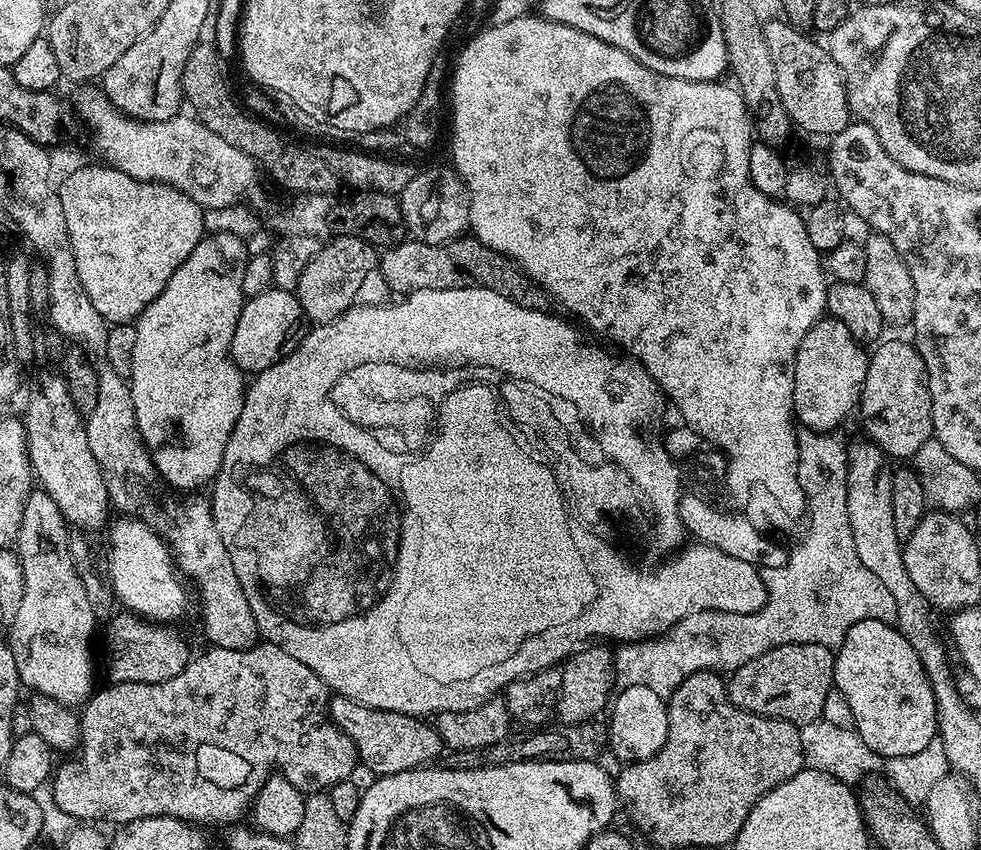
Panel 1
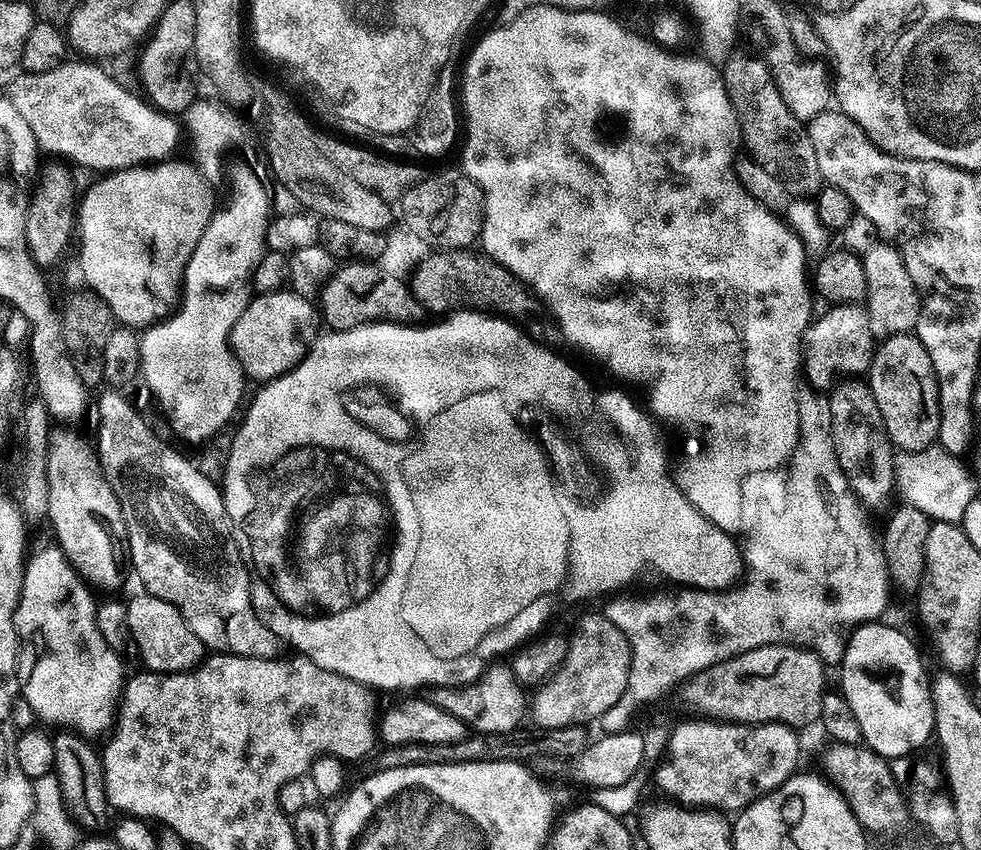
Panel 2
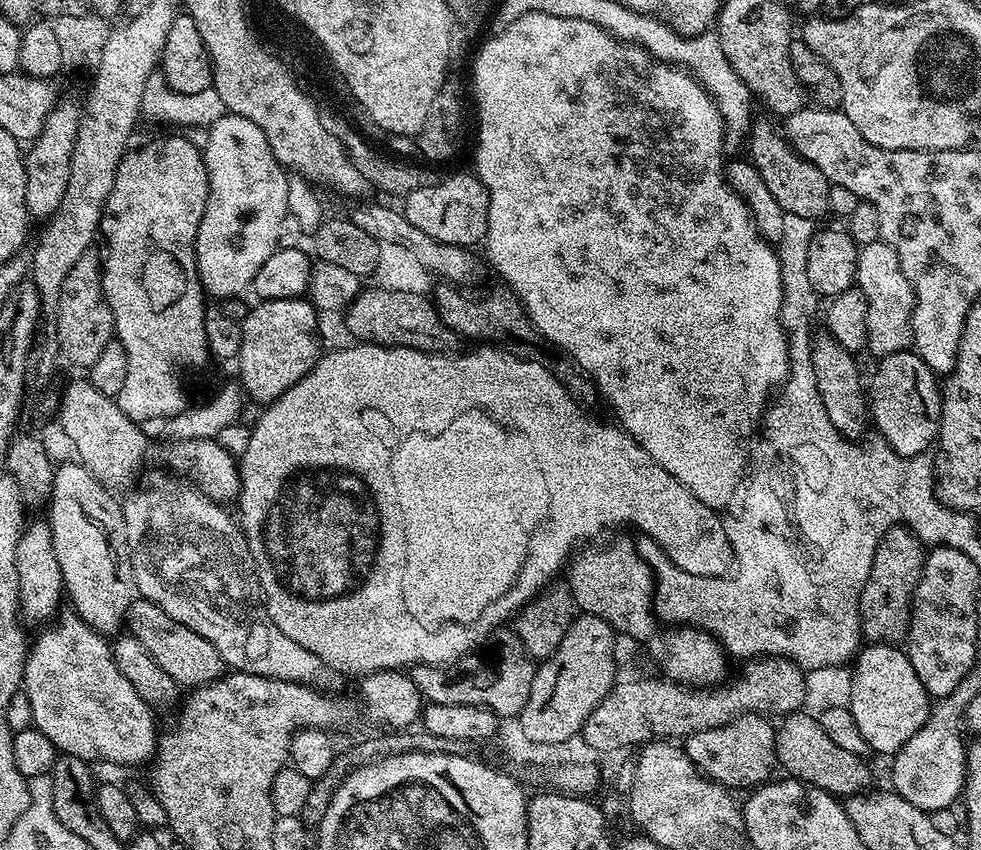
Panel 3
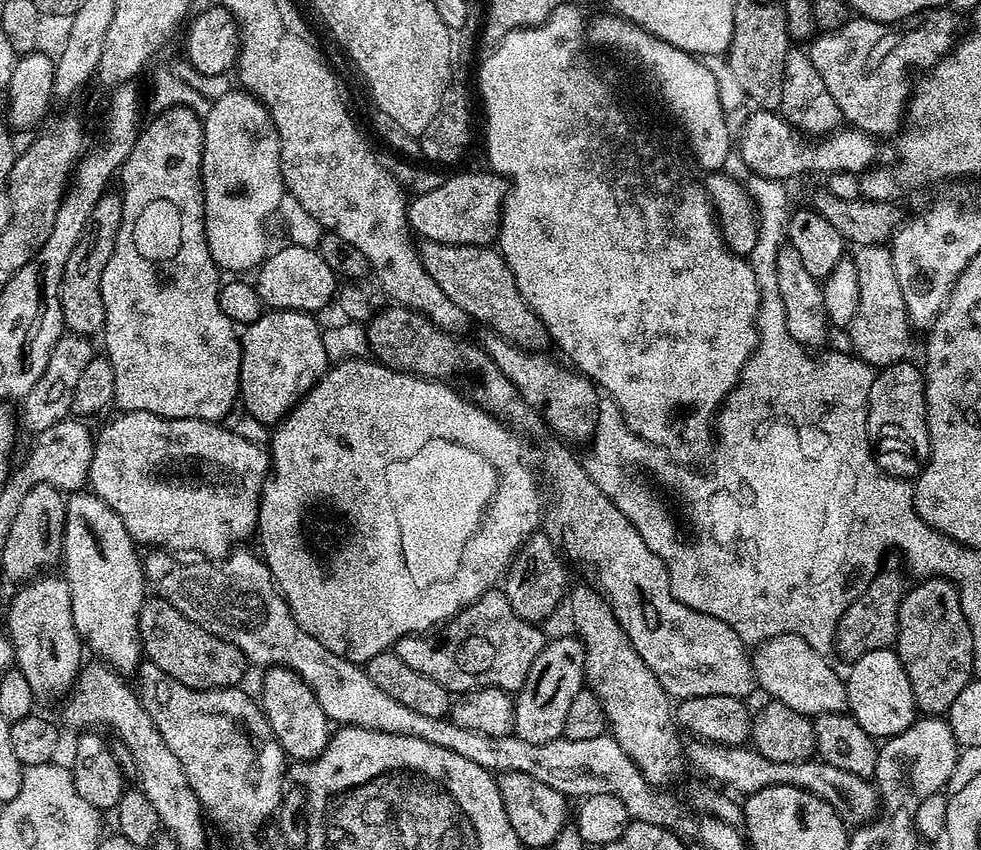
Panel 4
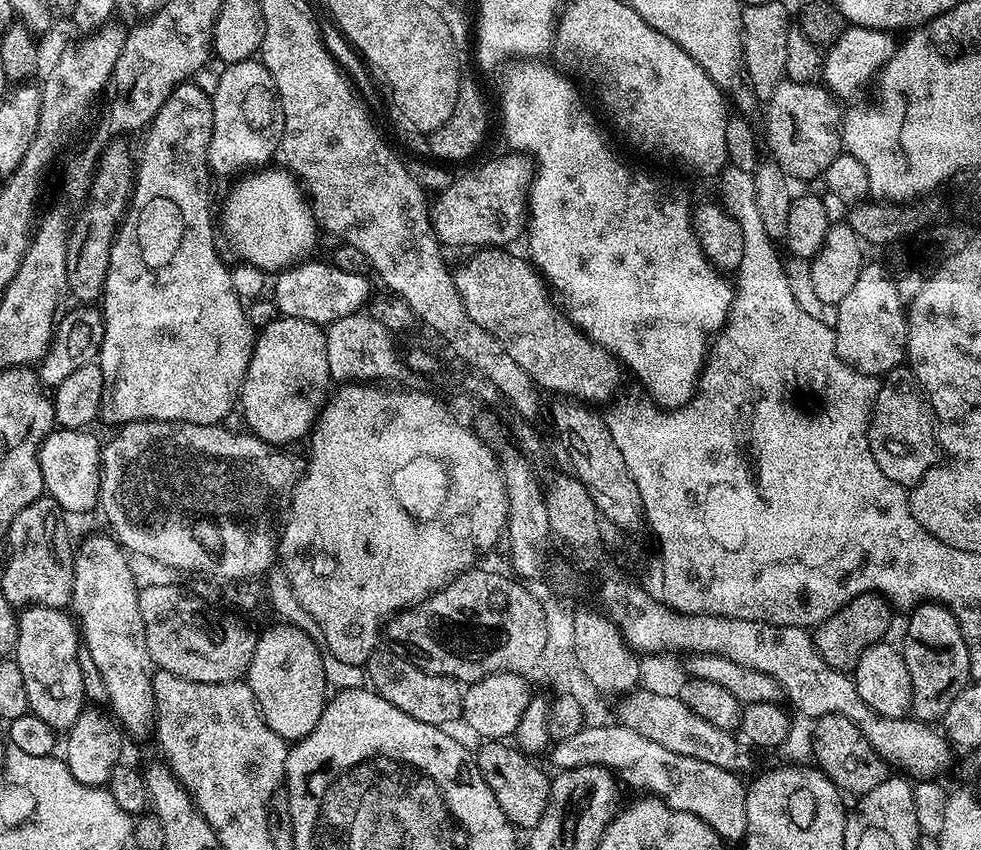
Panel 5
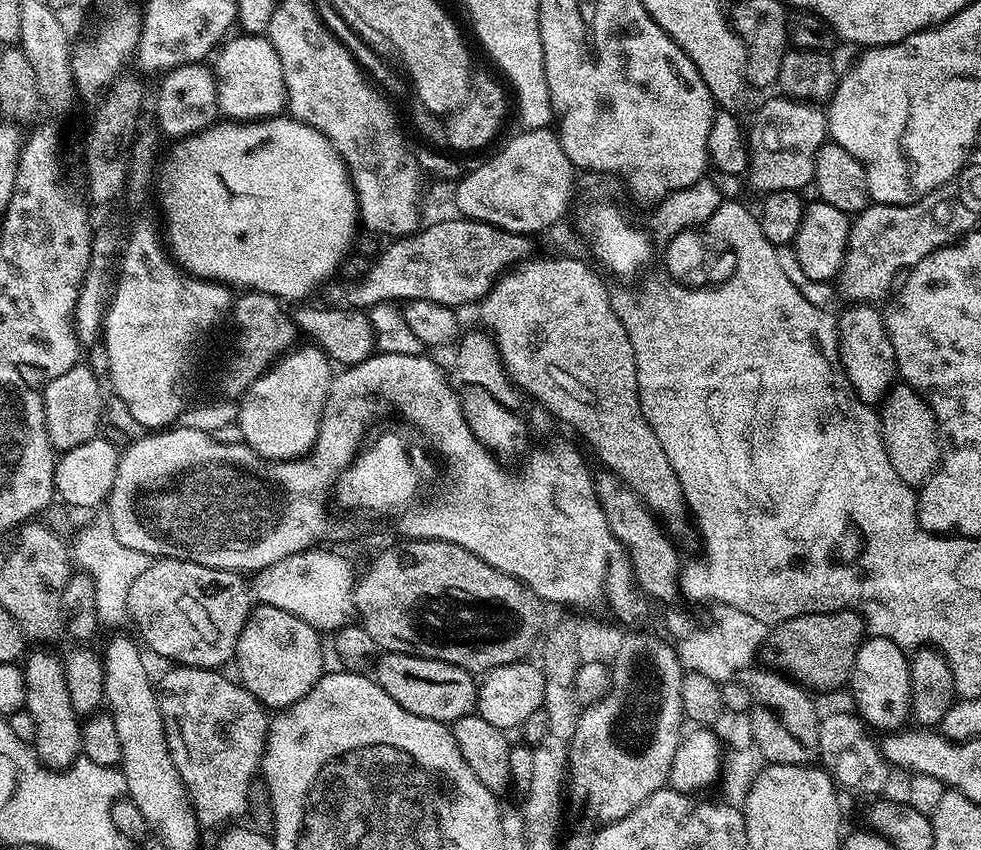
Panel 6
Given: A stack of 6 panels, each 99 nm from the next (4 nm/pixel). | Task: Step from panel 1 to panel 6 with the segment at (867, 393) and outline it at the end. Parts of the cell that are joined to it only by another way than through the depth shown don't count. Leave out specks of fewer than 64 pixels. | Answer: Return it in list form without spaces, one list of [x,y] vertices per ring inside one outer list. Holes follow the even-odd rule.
[[[897,382],[884,395],[878,415],[880,437],[884,440],[890,466],[894,466],[894,474],[898,474],[902,482],[922,486],[936,471],[942,459],[940,429],[936,426],[932,407],[909,384]]]

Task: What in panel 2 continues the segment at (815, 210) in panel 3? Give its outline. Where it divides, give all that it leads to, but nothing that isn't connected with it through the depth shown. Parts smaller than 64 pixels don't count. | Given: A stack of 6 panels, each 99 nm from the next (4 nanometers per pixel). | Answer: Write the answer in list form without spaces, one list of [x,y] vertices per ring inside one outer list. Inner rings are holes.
[[[734,54],[725,61],[721,71],[727,97],[738,118],[743,149],[780,178],[789,197],[815,197],[824,183],[811,137],[803,130],[803,121],[796,119],[782,100],[763,59],[752,56]]]

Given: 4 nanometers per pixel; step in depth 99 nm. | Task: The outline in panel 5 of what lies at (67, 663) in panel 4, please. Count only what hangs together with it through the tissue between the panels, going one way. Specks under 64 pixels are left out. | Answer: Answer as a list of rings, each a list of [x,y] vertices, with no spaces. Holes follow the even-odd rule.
[[[33,606],[25,608],[18,616],[18,638],[14,649],[14,658],[18,662],[18,670],[22,670],[22,683],[26,685],[26,702],[28,710],[33,712],[42,722],[47,722],[57,733],[67,733],[68,729],[78,722],[78,714],[86,707],[84,700],[85,669],[78,666],[78,650],[82,647],[78,639],[78,628],[73,617],[63,608],[47,608]]]

